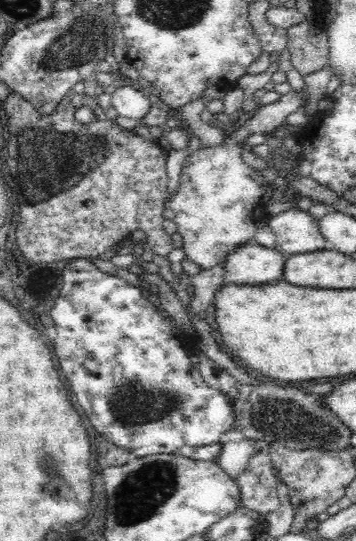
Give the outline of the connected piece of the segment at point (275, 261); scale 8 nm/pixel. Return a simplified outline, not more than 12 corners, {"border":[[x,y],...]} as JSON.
{"border":[[253,239],[225,258],[223,283],[283,281],[282,252]]}

